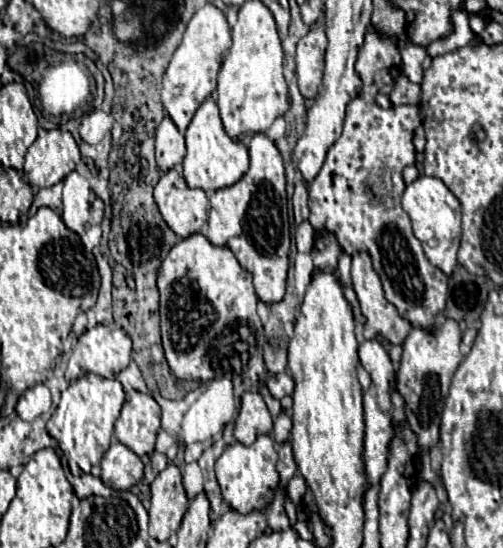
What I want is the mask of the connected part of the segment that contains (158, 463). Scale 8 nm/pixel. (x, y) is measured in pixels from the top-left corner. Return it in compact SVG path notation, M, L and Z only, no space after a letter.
M154 452L150 456L148 465L145 466L143 479L147 485L150 485L153 479L168 465L168 460L164 453Z

